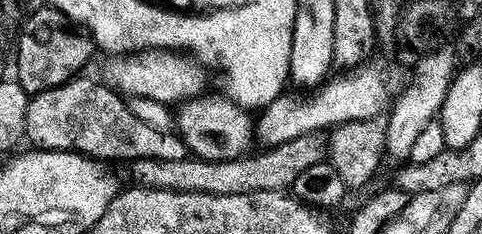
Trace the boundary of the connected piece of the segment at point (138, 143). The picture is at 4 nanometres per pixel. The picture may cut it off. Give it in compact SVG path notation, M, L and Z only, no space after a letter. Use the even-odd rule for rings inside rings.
M77 76L61 87L41 91L28 100L25 111L26 140L32 141L30 144L34 148L81 153L84 157L98 159L103 163L188 157L187 145L178 133L166 133L157 131L157 127L149 127L145 119L137 119L137 115L129 111L127 101L119 98L110 84L102 80L94 81L87 76Z

